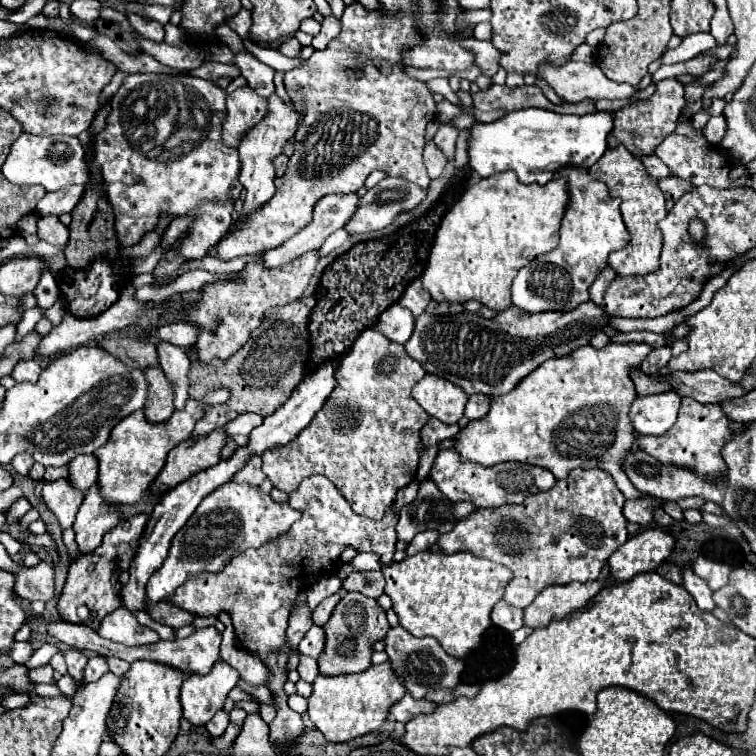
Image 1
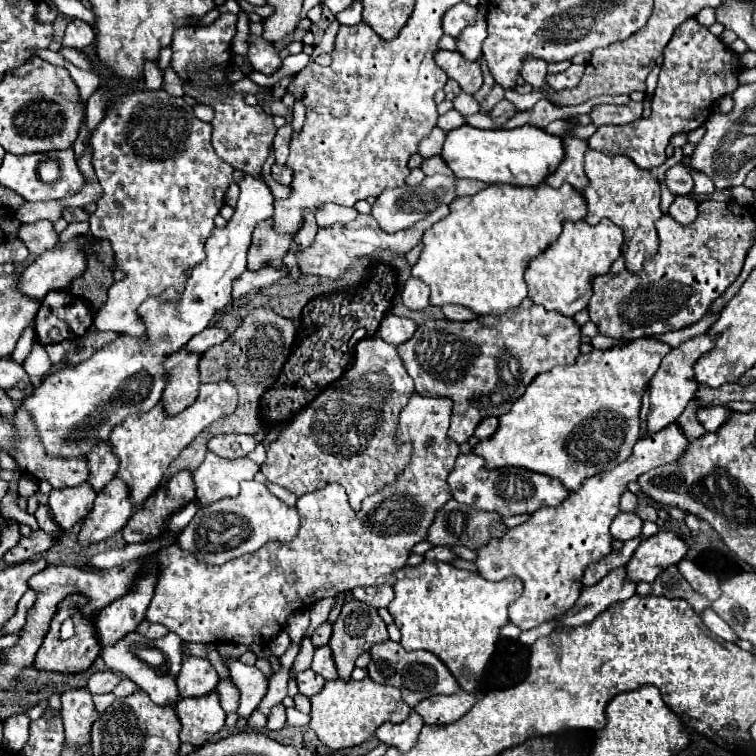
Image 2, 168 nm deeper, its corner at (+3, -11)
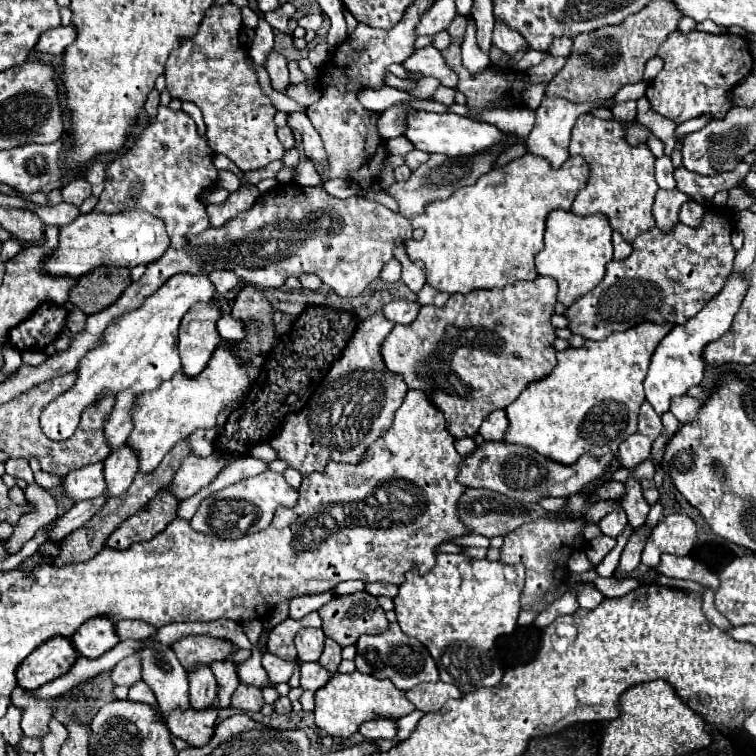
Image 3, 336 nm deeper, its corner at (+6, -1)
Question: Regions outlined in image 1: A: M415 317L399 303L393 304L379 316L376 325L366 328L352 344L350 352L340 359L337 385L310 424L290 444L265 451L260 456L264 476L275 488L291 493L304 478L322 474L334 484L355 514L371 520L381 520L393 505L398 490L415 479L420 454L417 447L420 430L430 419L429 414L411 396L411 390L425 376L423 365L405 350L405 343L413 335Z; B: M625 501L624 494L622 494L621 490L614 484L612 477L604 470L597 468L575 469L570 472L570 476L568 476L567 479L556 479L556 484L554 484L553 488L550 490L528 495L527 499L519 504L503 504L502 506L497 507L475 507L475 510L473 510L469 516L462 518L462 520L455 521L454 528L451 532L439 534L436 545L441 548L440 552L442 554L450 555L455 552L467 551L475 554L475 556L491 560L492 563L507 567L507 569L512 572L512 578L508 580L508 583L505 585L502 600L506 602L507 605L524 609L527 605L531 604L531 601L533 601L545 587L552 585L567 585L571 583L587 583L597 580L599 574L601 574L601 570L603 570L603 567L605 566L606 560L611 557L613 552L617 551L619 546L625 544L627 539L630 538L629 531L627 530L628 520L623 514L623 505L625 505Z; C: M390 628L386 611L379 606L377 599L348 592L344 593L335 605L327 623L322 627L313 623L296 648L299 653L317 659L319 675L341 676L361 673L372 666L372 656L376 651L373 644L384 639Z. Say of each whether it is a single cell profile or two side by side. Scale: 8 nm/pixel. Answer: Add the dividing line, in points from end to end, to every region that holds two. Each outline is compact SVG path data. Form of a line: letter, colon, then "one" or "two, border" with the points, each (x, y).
A: two, border (375, 326), (388, 339), (403, 345)
B: one
C: two, border (322, 626), (324, 640), (317, 659)

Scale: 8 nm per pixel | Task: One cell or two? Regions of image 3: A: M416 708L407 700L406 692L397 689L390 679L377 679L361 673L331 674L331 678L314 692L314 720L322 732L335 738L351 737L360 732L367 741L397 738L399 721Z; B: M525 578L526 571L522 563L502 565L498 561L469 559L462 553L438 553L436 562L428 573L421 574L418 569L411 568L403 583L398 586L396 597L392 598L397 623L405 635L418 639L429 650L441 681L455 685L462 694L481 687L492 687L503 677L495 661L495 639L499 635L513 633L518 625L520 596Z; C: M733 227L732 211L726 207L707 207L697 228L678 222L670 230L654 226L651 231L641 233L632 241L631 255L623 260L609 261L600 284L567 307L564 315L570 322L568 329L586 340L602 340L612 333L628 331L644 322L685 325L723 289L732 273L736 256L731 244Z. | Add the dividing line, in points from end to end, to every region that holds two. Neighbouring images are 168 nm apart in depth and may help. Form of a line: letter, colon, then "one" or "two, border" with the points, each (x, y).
A: two, border (398, 721), (387, 717), (372, 718), (366, 720), (357, 729), (358, 731)
B: one
C: one

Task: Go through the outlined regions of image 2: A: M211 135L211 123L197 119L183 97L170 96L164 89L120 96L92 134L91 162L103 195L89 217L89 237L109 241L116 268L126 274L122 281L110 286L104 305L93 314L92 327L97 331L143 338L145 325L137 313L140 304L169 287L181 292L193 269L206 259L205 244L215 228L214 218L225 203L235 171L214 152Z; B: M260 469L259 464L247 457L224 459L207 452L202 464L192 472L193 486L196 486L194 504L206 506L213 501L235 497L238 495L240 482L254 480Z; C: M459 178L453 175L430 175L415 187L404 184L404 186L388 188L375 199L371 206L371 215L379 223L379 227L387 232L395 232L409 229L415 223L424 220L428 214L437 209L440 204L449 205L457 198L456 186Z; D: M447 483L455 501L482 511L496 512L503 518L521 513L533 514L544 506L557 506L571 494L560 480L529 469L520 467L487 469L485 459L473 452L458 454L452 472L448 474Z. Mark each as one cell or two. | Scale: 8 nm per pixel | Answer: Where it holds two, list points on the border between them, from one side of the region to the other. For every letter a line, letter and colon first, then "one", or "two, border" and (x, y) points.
A: one
B: one
C: one
D: one

